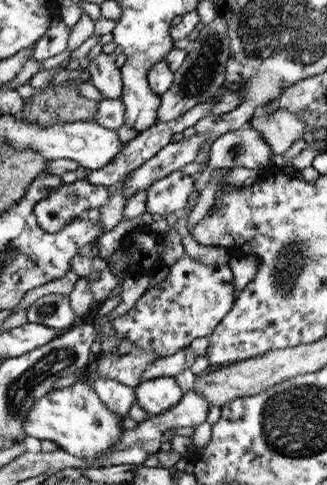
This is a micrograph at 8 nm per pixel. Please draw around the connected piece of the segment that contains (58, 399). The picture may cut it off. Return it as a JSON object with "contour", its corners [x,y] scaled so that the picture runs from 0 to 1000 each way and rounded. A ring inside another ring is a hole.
{"contour":[[[245,781],[208,798],[159,802],[122,825],[113,825],[76,854],[70,891],[116,907],[156,907],[174,915],[177,926],[199,928],[208,936],[223,936],[239,944],[254,944],[260,953],[284,953],[284,948],[309,944],[327,928],[339,928],[364,911],[364,903],[379,889],[367,880],[373,864],[364,854],[333,847],[324,835],[297,819],[297,812],[275,802],[269,790]]]}

